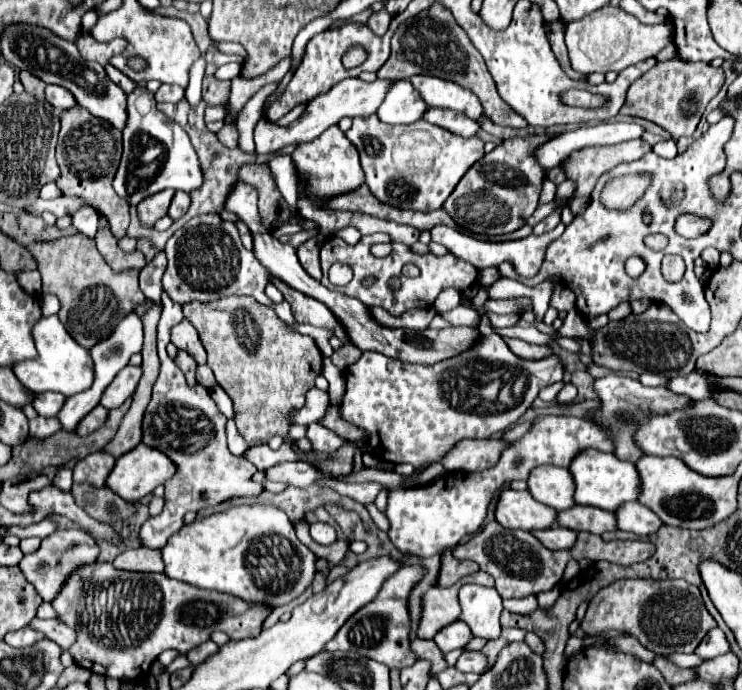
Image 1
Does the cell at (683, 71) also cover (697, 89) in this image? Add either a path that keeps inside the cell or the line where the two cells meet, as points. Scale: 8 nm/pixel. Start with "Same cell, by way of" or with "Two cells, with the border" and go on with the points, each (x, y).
Same cell, by way of (694, 83)

